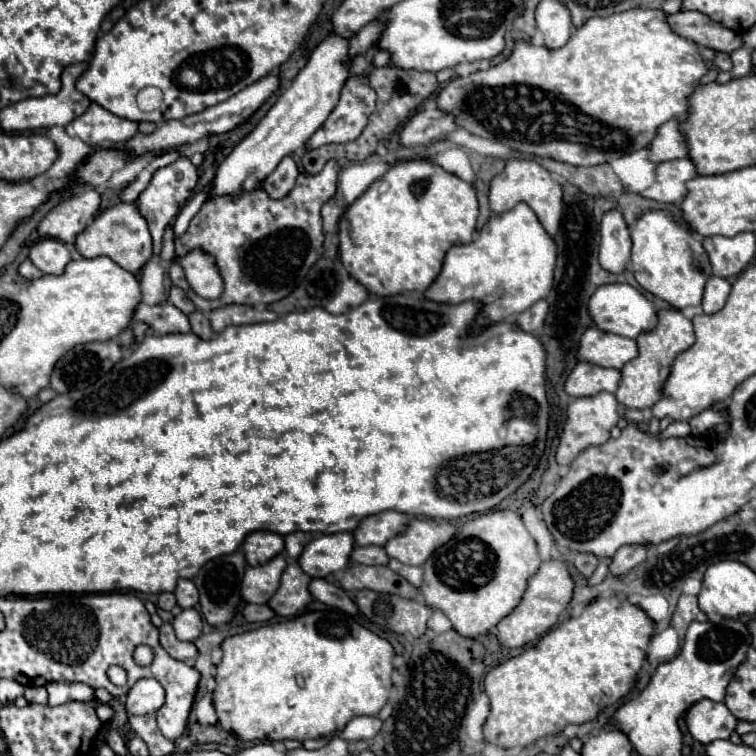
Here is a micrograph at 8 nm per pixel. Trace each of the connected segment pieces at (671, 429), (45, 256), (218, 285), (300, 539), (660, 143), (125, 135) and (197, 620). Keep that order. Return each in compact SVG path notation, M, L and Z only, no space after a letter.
M673 423L661 433L661 437L687 437L687 435L689 435L689 423Z
M41 239L29 251L29 259L45 273L45 275L61 275L71 261L71 253L65 243L55 239Z
M197 251L179 259L174 257L174 262L183 267L187 281L197 295L205 299L217 299L223 293L223 281L217 273L217 265L213 265L213 257L205 257L205 253Z
M297 531L297 533L287 535L287 537L285 537L285 551L287 551L287 555L297 561L299 555L301 555L301 551L303 551L303 547L305 547L311 539L313 539L313 535L311 535L311 533L303 533L303 531Z
M681 119L667 121L657 137L653 139L653 145L649 147L649 157L653 163L663 163L663 161L673 161L673 159L685 159L689 157L687 149L687 139L681 133Z
M91 103L89 109L71 121L65 131L71 137L79 137L91 145L105 145L105 143L121 143L133 137L139 129L137 121L129 121L123 117L113 115L111 111L103 109L99 103Z
M183 609L181 615L173 619L173 629L181 641L195 641L201 635L201 615L195 609Z

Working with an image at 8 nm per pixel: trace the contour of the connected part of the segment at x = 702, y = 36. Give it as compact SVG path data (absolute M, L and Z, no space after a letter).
M679 11L675 15L669 15L669 25L673 27L675 33L681 37L687 37L695 41L697 45L711 47L715 51L723 53L733 53L743 45L743 37L721 23L713 21L705 13L699 11Z

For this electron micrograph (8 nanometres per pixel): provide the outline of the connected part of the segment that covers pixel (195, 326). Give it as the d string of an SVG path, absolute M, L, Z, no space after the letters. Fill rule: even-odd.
M195 311L189 315L189 323L191 323L191 331L201 337L201 339L211 339L213 337L213 329L209 325L209 319L205 313L201 311Z

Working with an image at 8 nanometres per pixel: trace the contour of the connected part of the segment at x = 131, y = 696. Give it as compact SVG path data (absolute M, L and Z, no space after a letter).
M141 679L127 693L127 713L147 715L165 703L165 689L157 679Z

